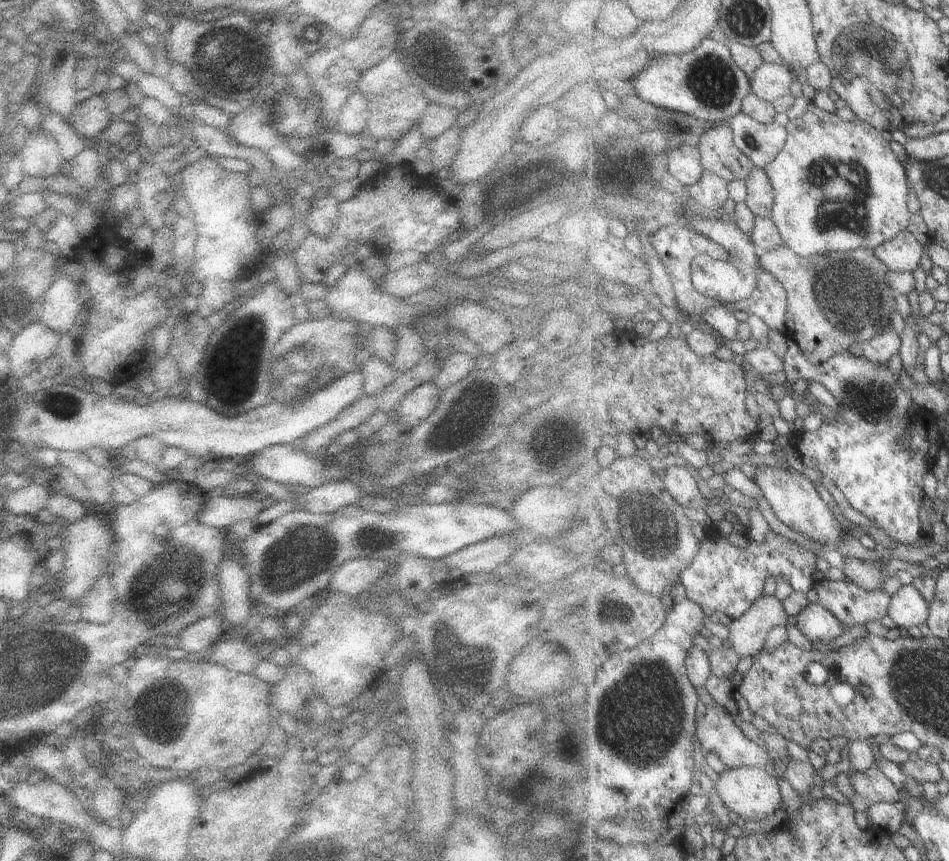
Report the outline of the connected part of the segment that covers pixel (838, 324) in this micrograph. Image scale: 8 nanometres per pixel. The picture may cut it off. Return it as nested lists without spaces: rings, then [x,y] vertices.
[[[782,246],[775,248],[773,251],[762,252],[761,258],[762,264],[765,266],[765,270],[768,273],[774,274],[776,278],[787,288],[790,296],[790,306],[788,311],[788,328],[790,328],[790,336],[798,341],[801,348],[805,352],[808,360],[813,363],[825,363],[829,361],[833,356],[842,354],[846,351],[851,351],[851,348],[860,341],[872,341],[888,326],[892,326],[892,312],[896,312],[896,291],[893,290],[893,284],[889,283],[889,266],[877,255],[874,249],[869,248],[857,248],[848,252],[831,252],[828,254],[812,255],[809,257],[802,256],[797,252],[794,252],[790,247]]]

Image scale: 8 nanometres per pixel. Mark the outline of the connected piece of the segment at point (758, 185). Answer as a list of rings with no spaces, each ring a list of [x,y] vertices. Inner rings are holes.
[[[756,167],[747,178],[749,195],[746,200],[754,214],[772,217],[777,201],[776,191],[765,167]]]

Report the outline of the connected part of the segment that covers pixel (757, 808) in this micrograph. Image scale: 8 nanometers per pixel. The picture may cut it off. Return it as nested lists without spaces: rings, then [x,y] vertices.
[[[734,767],[721,774],[720,780],[716,783],[716,794],[725,802],[726,806],[733,812],[737,812],[742,820],[757,820],[778,812],[782,804],[787,804],[783,797],[783,788],[780,781],[765,768],[760,767]]]

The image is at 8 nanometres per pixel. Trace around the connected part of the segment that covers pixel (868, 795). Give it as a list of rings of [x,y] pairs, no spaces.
[[[878,763],[866,773],[852,768],[848,775],[852,777],[856,792],[870,803],[880,801],[897,803],[900,800],[900,788],[884,774],[884,770],[878,766]]]

